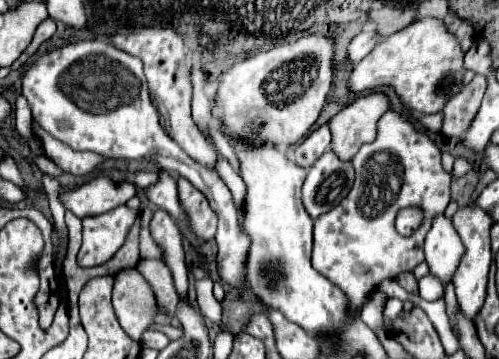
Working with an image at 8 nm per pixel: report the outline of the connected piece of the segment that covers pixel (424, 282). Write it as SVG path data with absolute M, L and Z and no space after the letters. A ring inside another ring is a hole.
M426 275L422 277L420 281L420 297L426 299L426 301L436 301L444 295L444 287L442 287L442 281L434 275Z

